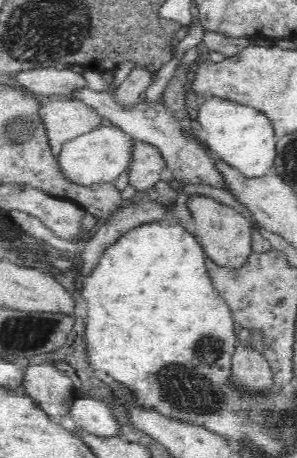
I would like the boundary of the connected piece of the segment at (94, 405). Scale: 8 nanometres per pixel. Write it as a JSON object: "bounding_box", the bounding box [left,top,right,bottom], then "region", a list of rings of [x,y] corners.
{"bounding_box":[69,395,122,438],"region":[[[77,395],[69,412],[77,431],[94,437],[122,438],[120,425],[112,414],[112,407],[105,401],[92,400]]]}

